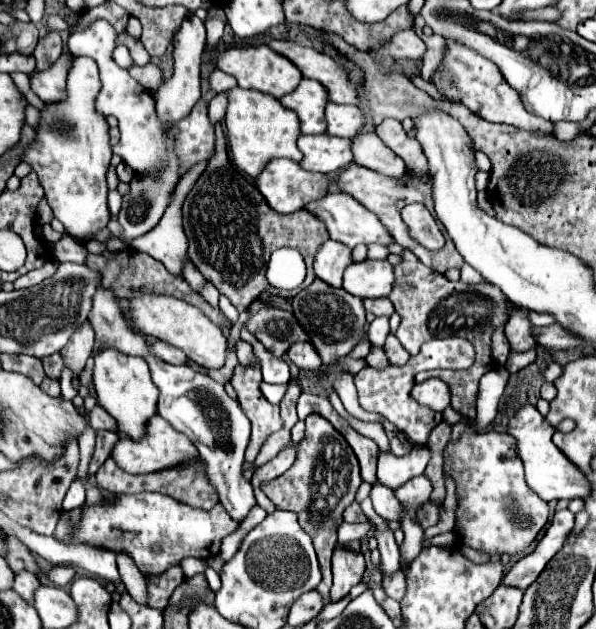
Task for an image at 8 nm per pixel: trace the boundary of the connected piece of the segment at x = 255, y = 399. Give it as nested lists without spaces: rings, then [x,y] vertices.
[[[255,357],[251,365],[237,365],[231,377],[231,385],[237,393],[237,399],[251,421],[251,443],[245,451],[245,461],[253,463],[261,451],[261,445],[269,435],[283,427],[279,405],[271,405],[259,385],[261,385],[261,361]]]

